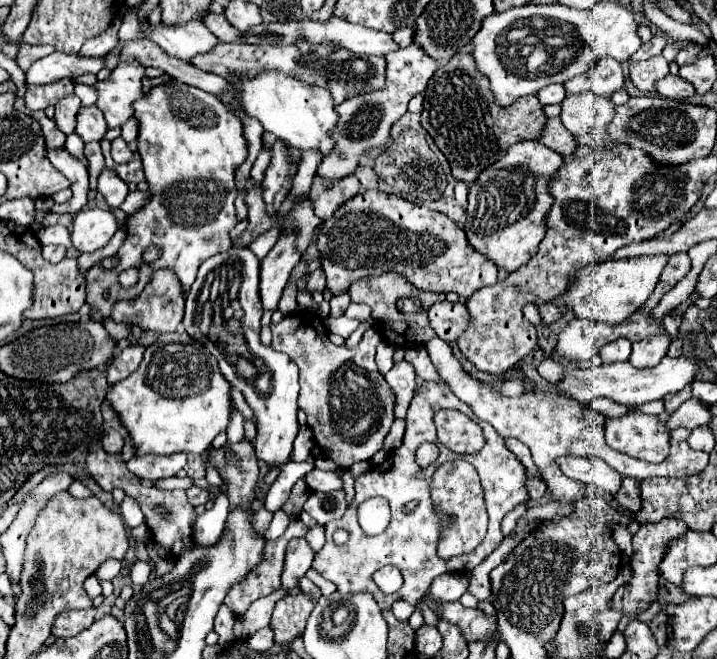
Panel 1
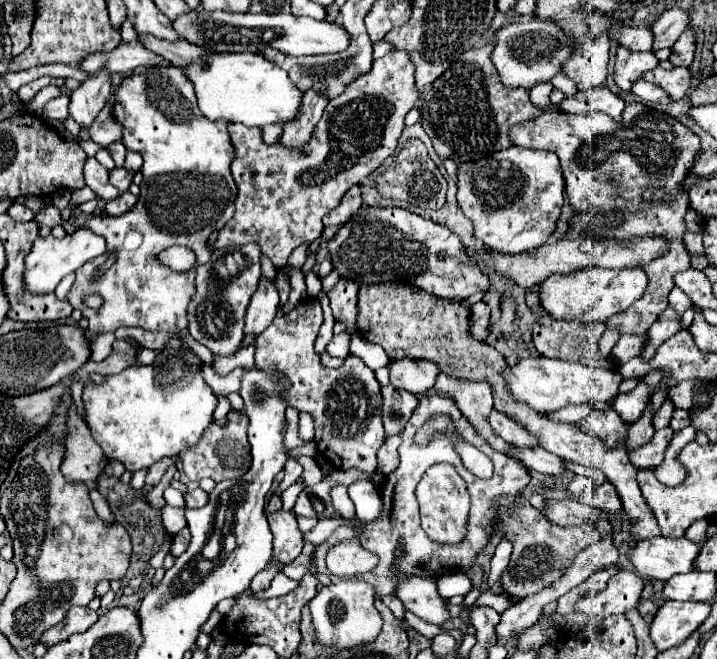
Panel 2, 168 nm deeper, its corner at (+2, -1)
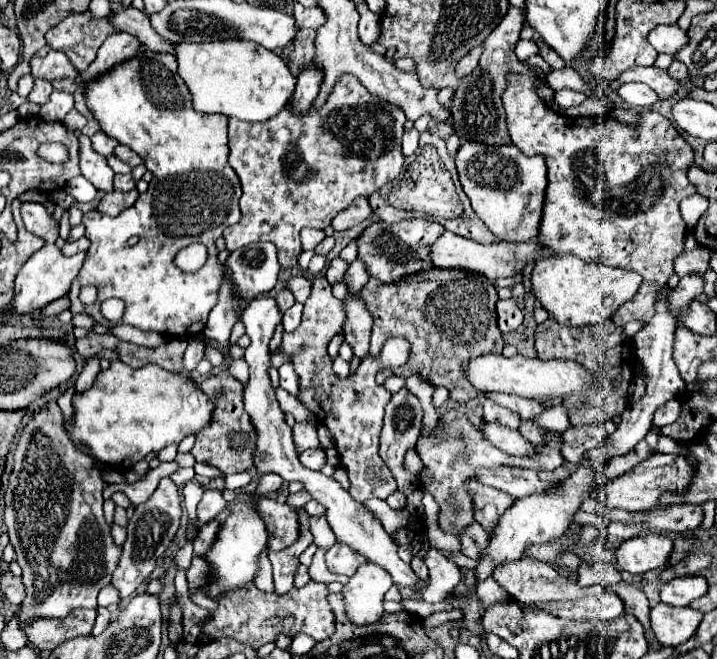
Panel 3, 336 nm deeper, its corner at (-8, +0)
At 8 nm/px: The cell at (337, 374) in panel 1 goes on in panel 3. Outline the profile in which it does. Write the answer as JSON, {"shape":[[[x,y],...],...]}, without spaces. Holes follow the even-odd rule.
{"shape":[[[315,276],[313,290],[305,302],[303,320],[295,332],[285,332],[281,350],[291,354],[291,362],[295,366],[295,372],[299,374],[299,402],[303,402],[317,416],[317,420],[333,432],[339,460],[351,480],[349,494],[363,504],[369,498],[387,500],[387,496],[397,490],[395,478],[379,458],[379,434],[383,426],[385,406],[391,400],[391,392],[375,382],[379,358],[364,358],[348,379],[339,380],[333,374],[327,344],[333,336],[343,332],[345,320],[347,314],[343,310],[343,302],[331,294],[331,284],[327,282],[327,278]]]}

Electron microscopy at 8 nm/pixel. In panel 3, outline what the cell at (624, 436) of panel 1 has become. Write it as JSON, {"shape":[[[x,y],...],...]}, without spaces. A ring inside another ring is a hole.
{"shape":[[[553,406],[551,410],[545,410],[543,414],[533,418],[535,426],[539,428],[547,428],[547,430],[555,430],[555,432],[565,432],[571,424],[567,418],[567,410],[563,406]]]}

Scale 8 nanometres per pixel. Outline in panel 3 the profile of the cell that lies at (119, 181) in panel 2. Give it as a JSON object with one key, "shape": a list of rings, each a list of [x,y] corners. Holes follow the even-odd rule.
{"shape":[[[115,174],[113,178],[113,190],[117,192],[127,192],[135,188],[135,180],[131,178],[131,174]]]}

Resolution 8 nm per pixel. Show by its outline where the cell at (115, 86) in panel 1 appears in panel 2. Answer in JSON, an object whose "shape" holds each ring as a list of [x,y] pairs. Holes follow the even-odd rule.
{"shape":[[[113,97],[109,99],[109,103],[105,103],[101,117],[97,117],[95,123],[91,125],[89,137],[103,147],[121,139],[121,123],[117,123],[117,119],[113,119]]]}

